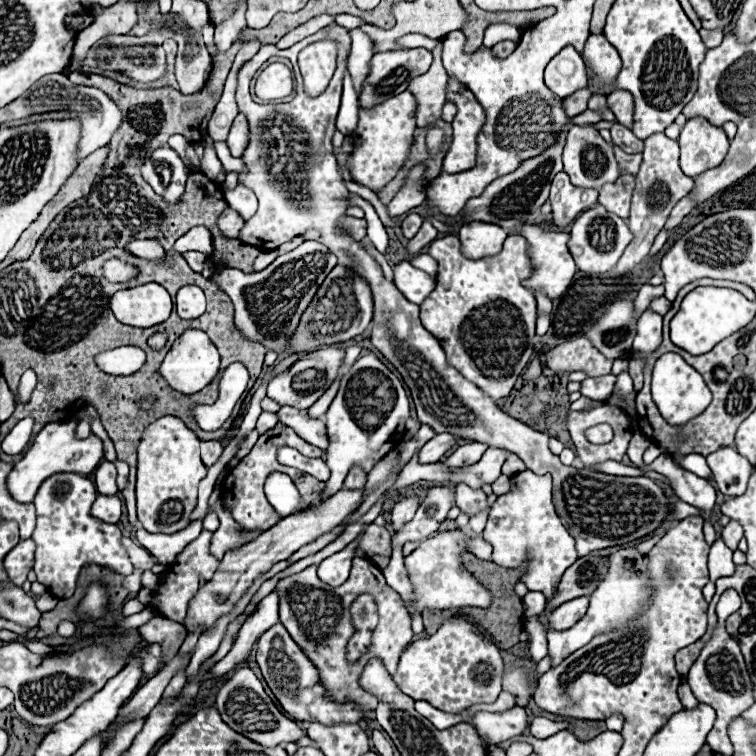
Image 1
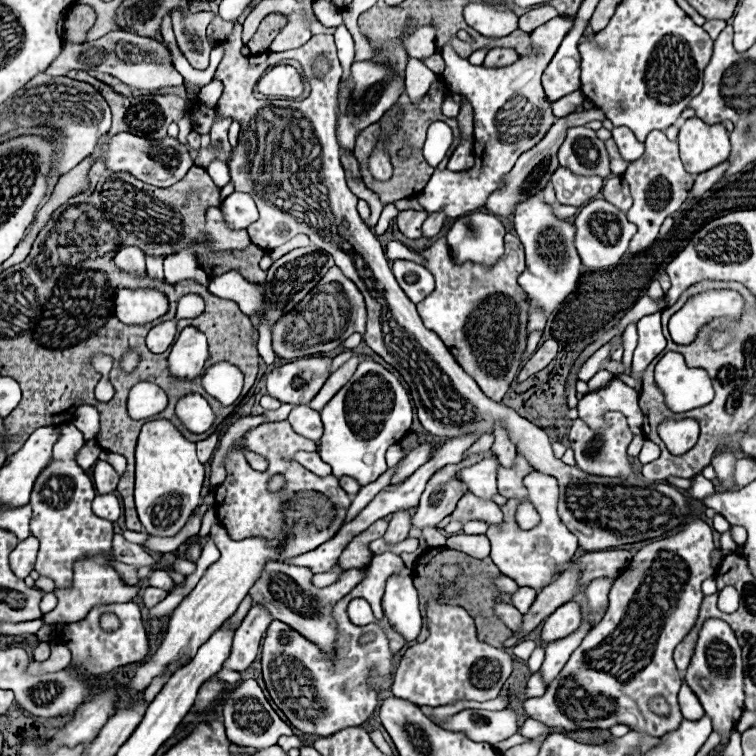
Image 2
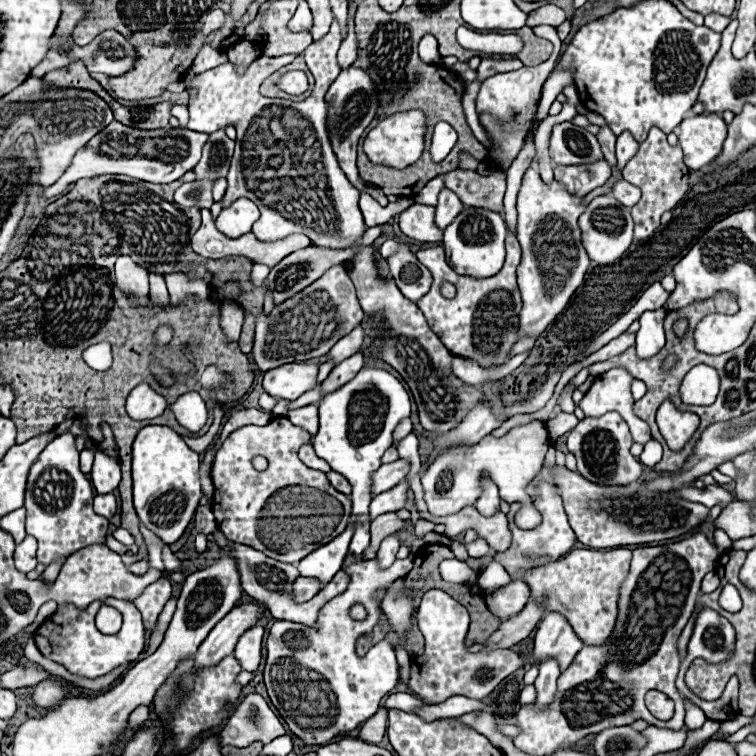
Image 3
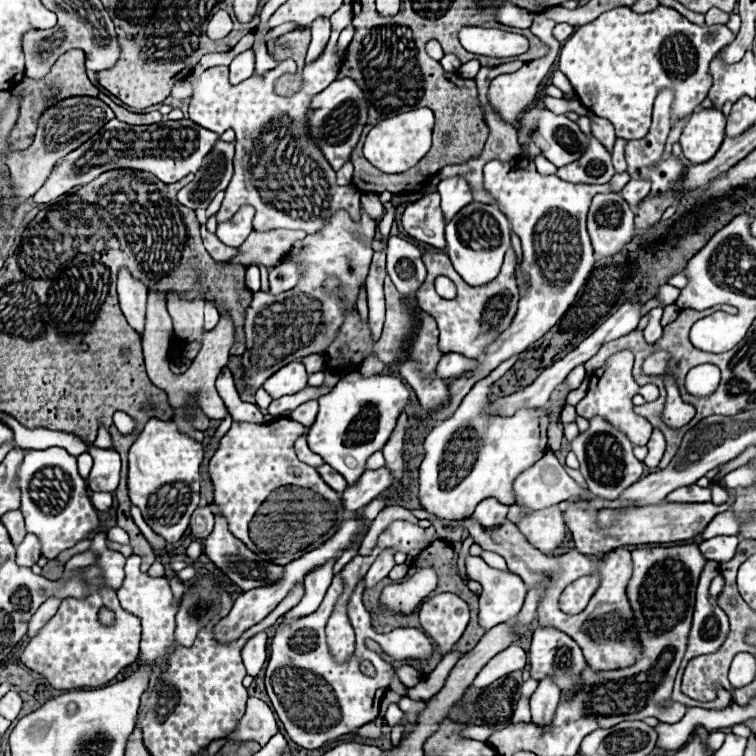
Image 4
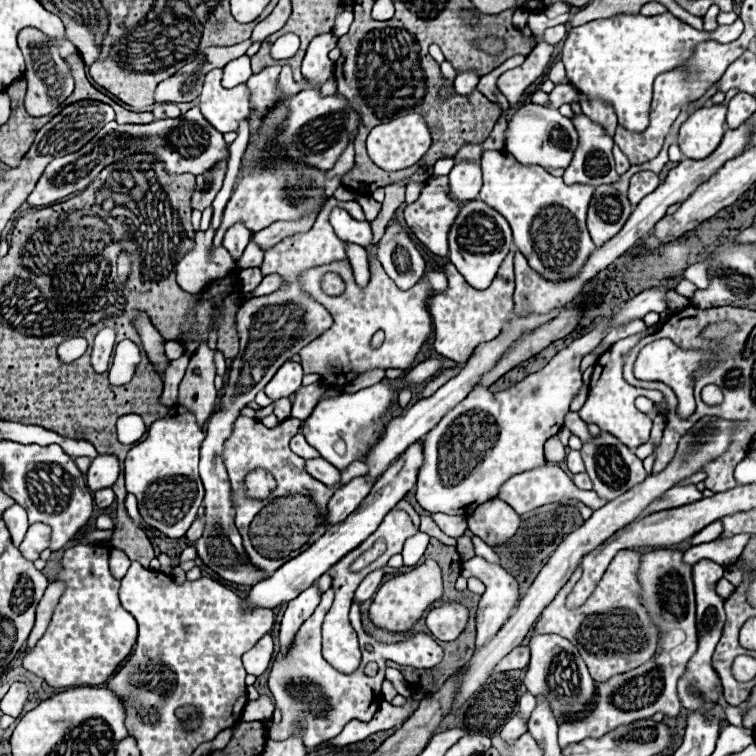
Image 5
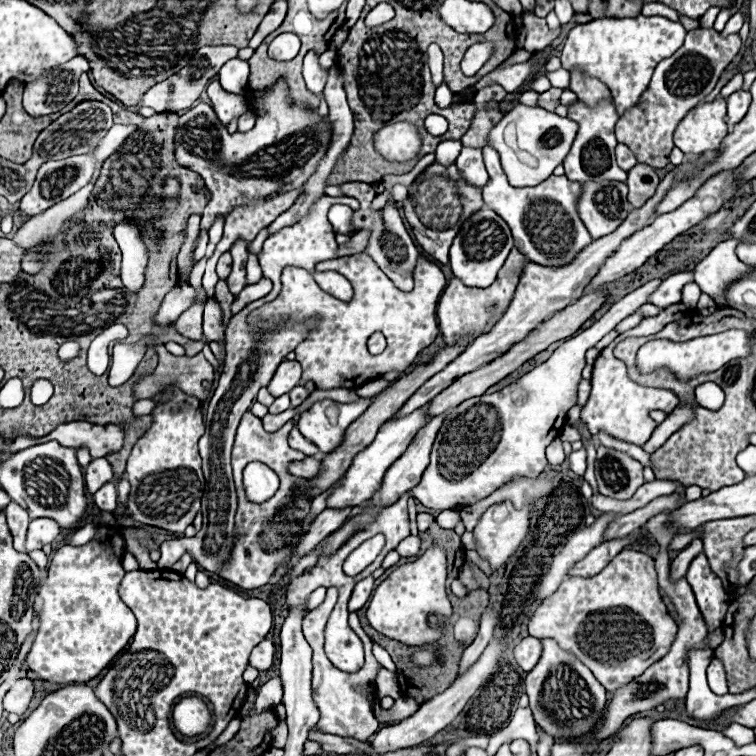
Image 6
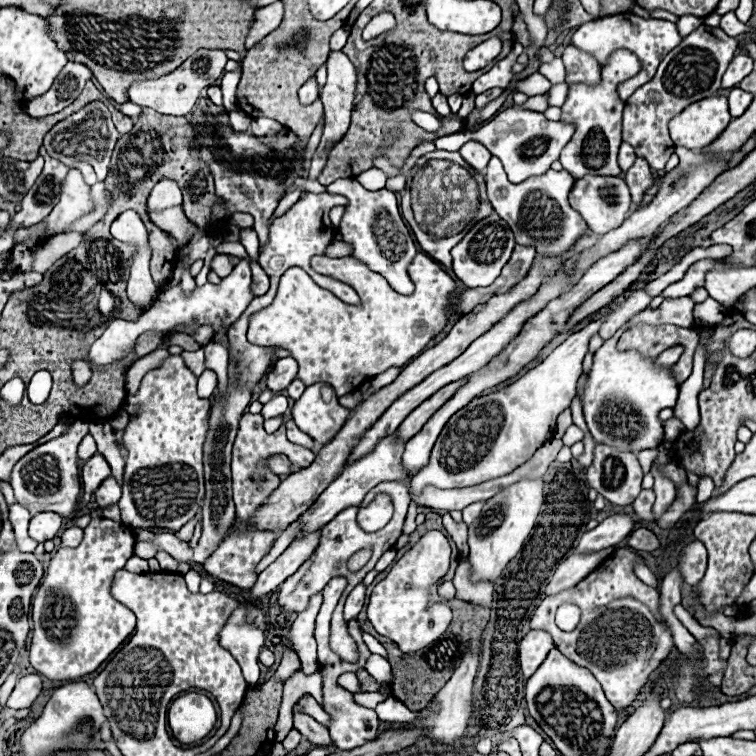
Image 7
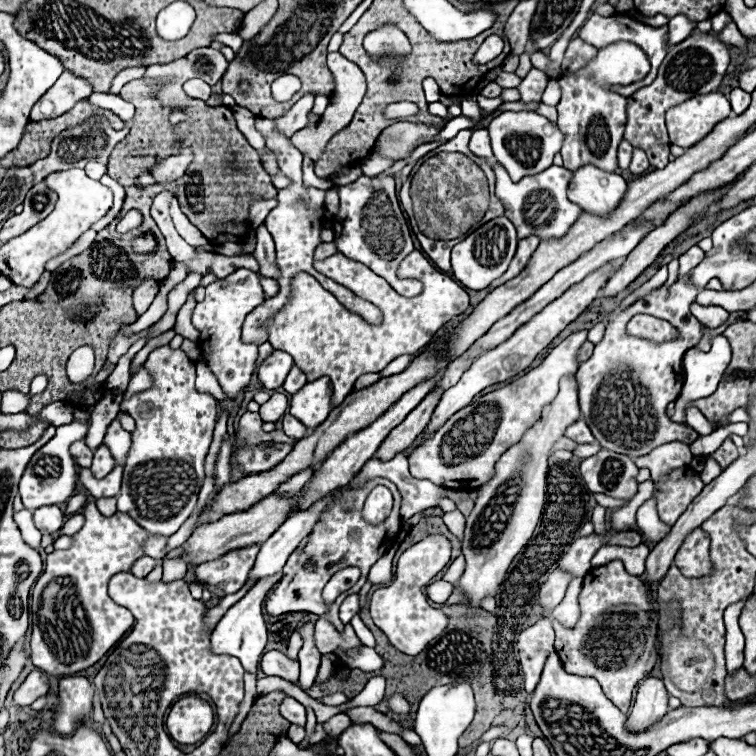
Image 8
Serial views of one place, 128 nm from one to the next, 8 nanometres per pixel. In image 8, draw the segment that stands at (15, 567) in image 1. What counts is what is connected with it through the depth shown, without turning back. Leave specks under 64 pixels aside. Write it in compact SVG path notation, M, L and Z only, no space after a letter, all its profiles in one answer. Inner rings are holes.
M44 506L34 512L34 524L42 534L54 534L63 526L65 515L58 506Z

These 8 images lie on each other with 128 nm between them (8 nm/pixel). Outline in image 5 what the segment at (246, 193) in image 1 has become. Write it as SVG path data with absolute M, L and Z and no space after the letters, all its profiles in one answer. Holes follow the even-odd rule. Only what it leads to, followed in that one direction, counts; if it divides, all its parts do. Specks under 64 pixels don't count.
M234 224L232 228L226 230L222 246L234 256L234 260L238 260L250 242L250 236L252 236L252 232L244 224Z

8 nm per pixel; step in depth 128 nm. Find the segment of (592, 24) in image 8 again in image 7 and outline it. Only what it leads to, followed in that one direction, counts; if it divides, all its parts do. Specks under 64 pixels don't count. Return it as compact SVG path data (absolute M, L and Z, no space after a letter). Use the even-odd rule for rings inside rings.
M616 14L616 16L606 16L606 18L598 18L598 20L592 20L588 24L582 24L576 28L576 32L572 34L572 46L576 46L578 50L582 52L588 52L592 54L600 66L606 64L608 56L614 52L614 50L620 50L620 48L626 48L630 52L634 52L642 64L640 72L626 80L626 82L620 82L618 84L618 96L620 100L628 100L632 96L632 92L636 92L636 88L644 86L648 80L652 80L660 60L672 50L676 48L676 44L680 44L682 36L678 34L678 28L674 22L668 22L668 20L656 20L656 18L640 18L640 16L634 16L634 14Z

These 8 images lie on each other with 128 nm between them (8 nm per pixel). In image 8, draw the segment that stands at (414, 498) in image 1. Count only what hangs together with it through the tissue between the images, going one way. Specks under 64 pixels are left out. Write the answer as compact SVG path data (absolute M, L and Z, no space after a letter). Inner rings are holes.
M350 594L350 596L342 602L342 606L340 606L340 620L342 620L344 624L348 624L348 622L352 620L352 616L358 614L358 612L360 612L360 596L358 596L358 594Z

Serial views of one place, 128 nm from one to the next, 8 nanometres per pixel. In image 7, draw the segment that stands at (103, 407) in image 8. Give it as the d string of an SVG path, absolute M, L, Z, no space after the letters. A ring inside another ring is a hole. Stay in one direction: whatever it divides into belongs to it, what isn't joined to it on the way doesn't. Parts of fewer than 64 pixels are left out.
M84 436L84 440L78 446L78 458L87 461L92 454L96 454L96 442L92 436Z

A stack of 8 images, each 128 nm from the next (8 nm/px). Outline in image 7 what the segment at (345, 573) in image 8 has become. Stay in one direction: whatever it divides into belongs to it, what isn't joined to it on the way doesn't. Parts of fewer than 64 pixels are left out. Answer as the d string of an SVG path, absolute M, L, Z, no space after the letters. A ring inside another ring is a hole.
M334 578L326 584L326 588L322 590L324 594L324 604L318 612L318 618L316 618L316 626L314 626L314 638L318 640L318 664L320 664L320 674L322 674L322 706L324 710L330 714L330 736L334 740L334 744L338 746L338 750L354 750L358 746L364 746L366 742L374 740L378 736L378 718L376 718L376 712L370 710L370 708L364 708L360 704L354 702L354 694L344 690L342 686L338 686L338 676L342 676L344 672L358 672L364 668L364 664L368 662L370 658L370 650L366 648L364 640L362 640L362 630L356 619L348 621L348 632L354 638L356 644L358 644L358 650L360 650L360 660L356 664L348 664L348 662L342 662L328 646L328 638L330 638L330 616L338 604L338 598L342 594L342 590L346 588L346 580L344 578Z

